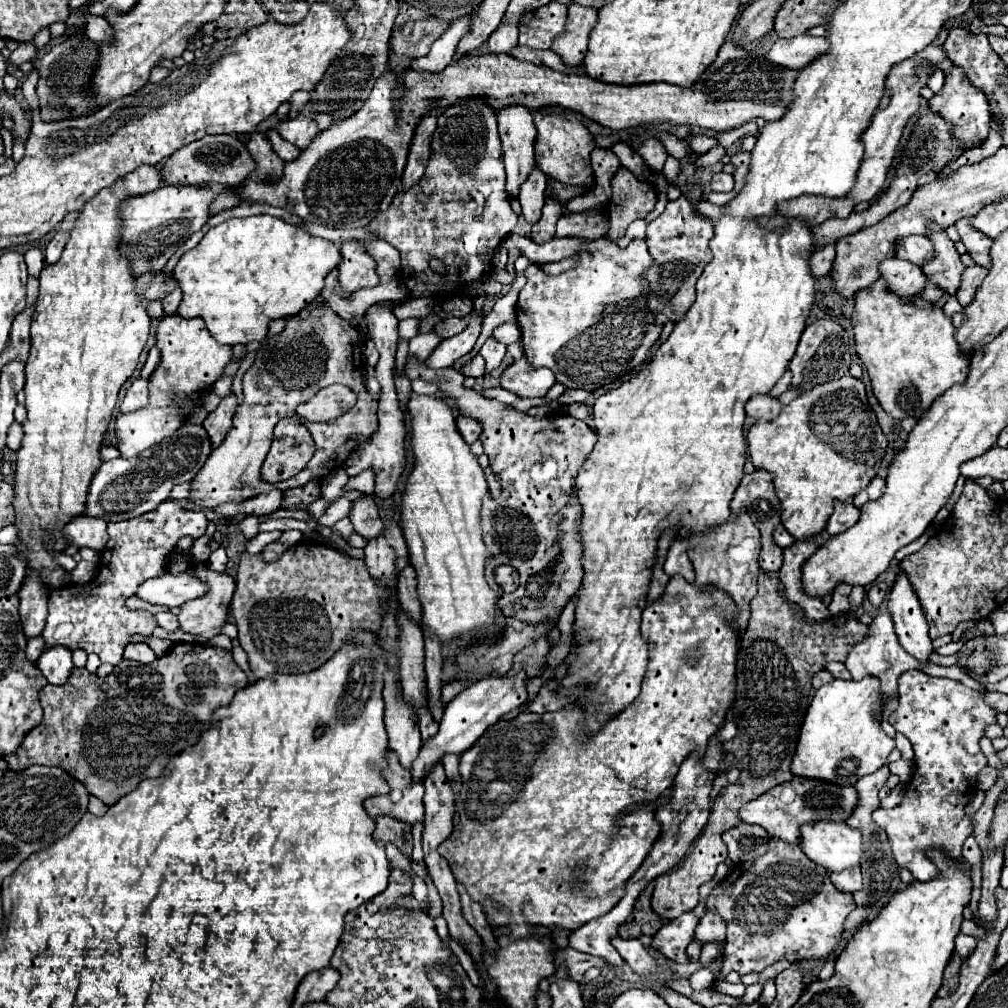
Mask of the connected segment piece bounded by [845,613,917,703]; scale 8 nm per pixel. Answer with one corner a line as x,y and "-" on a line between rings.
879,613
867,629
869,629
869,635
849,651
845,667
849,669
853,679
861,679
863,673
873,673
875,677
879,677
883,703
885,703
887,697
897,695
897,679
899,679
899,675
909,671
909,669
917,669
917,661
913,661
913,657
909,657
909,653
899,645
897,635
893,631
893,619
891,619
889,613

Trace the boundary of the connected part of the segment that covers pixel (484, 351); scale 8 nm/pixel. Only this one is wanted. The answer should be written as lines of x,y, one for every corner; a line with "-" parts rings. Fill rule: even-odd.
489,337
485,341
485,345
481,347
479,355
485,357
485,363
487,363
485,369
487,369
487,373
491,373
495,367
499,367
501,359
505,357
505,351
507,351
507,345
503,345
501,341
497,341
495,337

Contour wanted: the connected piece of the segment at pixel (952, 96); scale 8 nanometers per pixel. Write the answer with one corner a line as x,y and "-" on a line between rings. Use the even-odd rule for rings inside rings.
951,69
949,73
945,73
945,85
929,101
929,107
937,117
951,123
951,131
953,131
955,139
965,145
963,149
977,147
989,137
989,131
991,131
989,103
985,101
985,95
979,89
973,89
973,85
969,85
969,81
965,81
965,77
961,77
961,69

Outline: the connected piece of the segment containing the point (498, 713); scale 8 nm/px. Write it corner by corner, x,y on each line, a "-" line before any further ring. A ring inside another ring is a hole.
509,671
505,675
489,675
489,677
473,683
465,691
461,691
453,701
447,703
443,719
439,723
439,733
423,745
421,755
417,757
417,765
413,765
415,781
423,779
425,773
429,773
429,767
439,763
445,753
461,755
469,745
473,745
477,741
477,737
481,737
481,733
485,733
485,729
489,725
499,721
503,715
519,711
519,707
525,701
527,701
525,671
517,671
517,673

